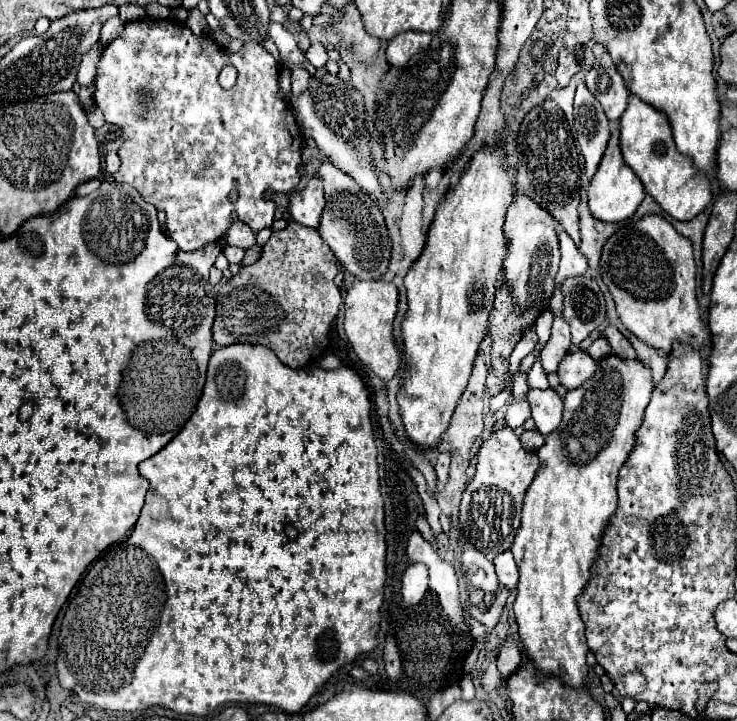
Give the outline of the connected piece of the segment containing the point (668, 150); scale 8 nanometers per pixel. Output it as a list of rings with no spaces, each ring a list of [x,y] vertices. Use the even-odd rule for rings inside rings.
[[[631,96],[629,106],[623,112],[619,124],[621,124],[619,144],[623,160],[639,176],[639,180],[645,186],[645,192],[653,196],[653,200],[671,218],[677,218],[681,222],[701,214],[705,206],[711,202],[711,182],[699,172],[695,172],[689,158],[683,158],[677,152],[665,114],[645,104],[641,98]]]

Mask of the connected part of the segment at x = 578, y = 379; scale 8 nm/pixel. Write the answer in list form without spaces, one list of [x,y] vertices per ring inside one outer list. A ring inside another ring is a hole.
[[[575,350],[561,360],[557,376],[561,386],[565,386],[567,390],[573,390],[573,388],[579,388],[585,380],[589,380],[595,374],[595,370],[597,370],[597,362],[589,358],[587,352]]]

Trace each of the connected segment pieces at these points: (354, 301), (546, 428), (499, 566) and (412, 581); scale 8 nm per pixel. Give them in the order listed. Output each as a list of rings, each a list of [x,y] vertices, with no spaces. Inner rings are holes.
[[[357,280],[343,300],[345,308],[345,334],[355,350],[355,354],[363,360],[365,366],[369,366],[383,382],[389,382],[395,372],[399,370],[399,352],[393,342],[393,318],[397,312],[397,288],[393,282],[385,280],[369,280],[361,282]]]
[[[547,388],[547,390],[529,390],[529,402],[531,402],[531,412],[537,424],[537,430],[543,436],[547,436],[561,422],[563,400],[555,390]]]
[[[511,550],[499,554],[495,560],[495,570],[497,570],[497,576],[499,576],[499,582],[507,588],[515,588],[517,586],[517,580],[519,580],[519,574],[517,574],[517,566],[515,566],[515,560],[513,560],[513,554]]]
[[[409,564],[403,572],[401,580],[401,596],[403,606],[417,606],[427,592],[427,568],[423,564]]]

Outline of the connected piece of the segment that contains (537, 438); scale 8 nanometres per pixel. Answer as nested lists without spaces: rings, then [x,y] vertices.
[[[537,430],[523,432],[523,436],[521,436],[521,444],[523,444],[525,450],[529,450],[529,452],[537,452],[537,450],[543,446],[543,436],[541,436]]]

